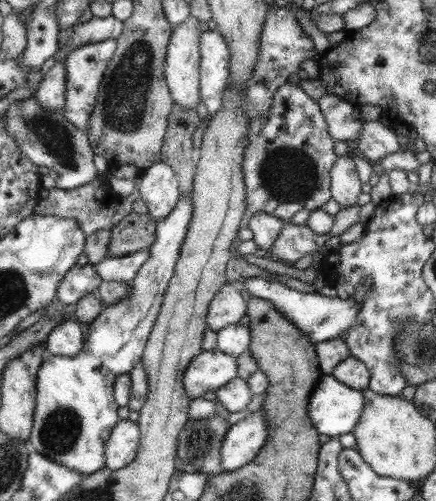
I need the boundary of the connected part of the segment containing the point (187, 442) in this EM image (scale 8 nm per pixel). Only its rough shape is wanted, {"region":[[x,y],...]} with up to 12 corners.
{"region":[[227,419],[186,421],[176,450],[183,472],[222,473]]}

